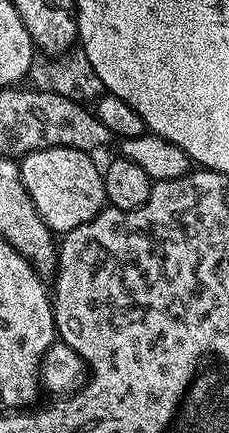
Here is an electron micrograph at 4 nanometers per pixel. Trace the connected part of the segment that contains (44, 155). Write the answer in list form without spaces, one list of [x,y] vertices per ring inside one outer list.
[[[41,148],[37,152],[24,154],[22,158],[18,159],[19,180],[52,235],[62,236],[73,228],[81,228],[81,224],[89,224],[89,220],[93,220],[93,216],[97,216],[105,209],[107,197],[103,183],[103,170],[91,158],[94,157],[88,151],[77,148]]]

